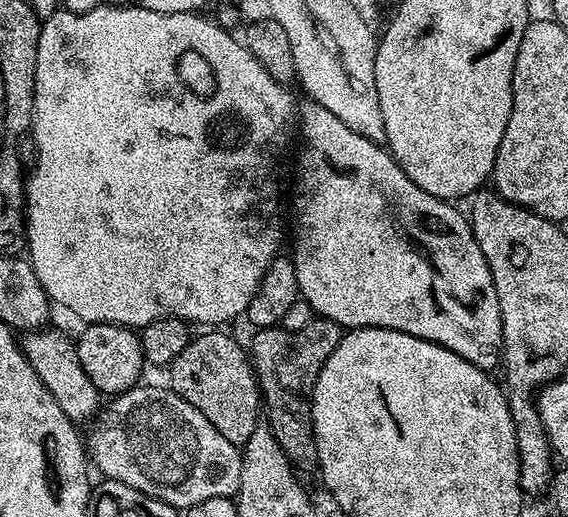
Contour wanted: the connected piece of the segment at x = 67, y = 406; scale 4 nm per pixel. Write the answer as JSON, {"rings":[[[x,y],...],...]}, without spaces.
{"rings":[[[46,328],[26,333],[20,339],[20,348],[27,356],[31,368],[35,368],[35,376],[39,376],[39,380],[47,384],[47,392],[55,396],[55,404],[59,404],[59,408],[63,408],[63,412],[75,424],[82,424],[81,422],[85,421],[88,423],[98,413],[99,391],[95,384],[91,384],[91,376],[83,372],[83,364],[79,364],[76,341],[72,337],[69,339],[63,331],[53,329]]]}

